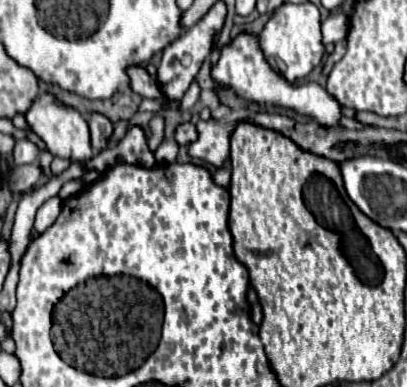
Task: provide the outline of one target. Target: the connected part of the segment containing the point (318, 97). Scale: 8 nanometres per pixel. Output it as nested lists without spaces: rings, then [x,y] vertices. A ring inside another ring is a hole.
[[[241,34],[229,46],[225,46],[221,56],[219,56],[219,62],[211,68],[211,76],[215,78],[217,84],[233,88],[245,100],[271,102],[271,104],[277,104],[277,106],[287,106],[287,108],[293,108],[299,114],[313,116],[323,126],[337,126],[337,122],[339,122],[339,116],[341,116],[339,104],[325,92],[325,88],[321,88],[315,82],[291,86],[285,78],[279,78],[279,74],[275,74],[267,66],[267,62],[263,62],[263,52],[259,50],[257,36]]]

